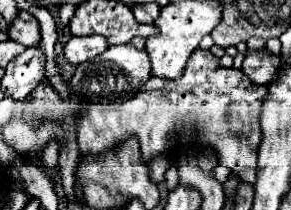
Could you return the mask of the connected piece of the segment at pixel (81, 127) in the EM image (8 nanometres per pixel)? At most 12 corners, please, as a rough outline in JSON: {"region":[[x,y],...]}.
{"region":[[200,48],[175,89],[77,121],[93,157],[135,135],[149,163],[175,141],[215,149],[253,185],[267,89]]}

